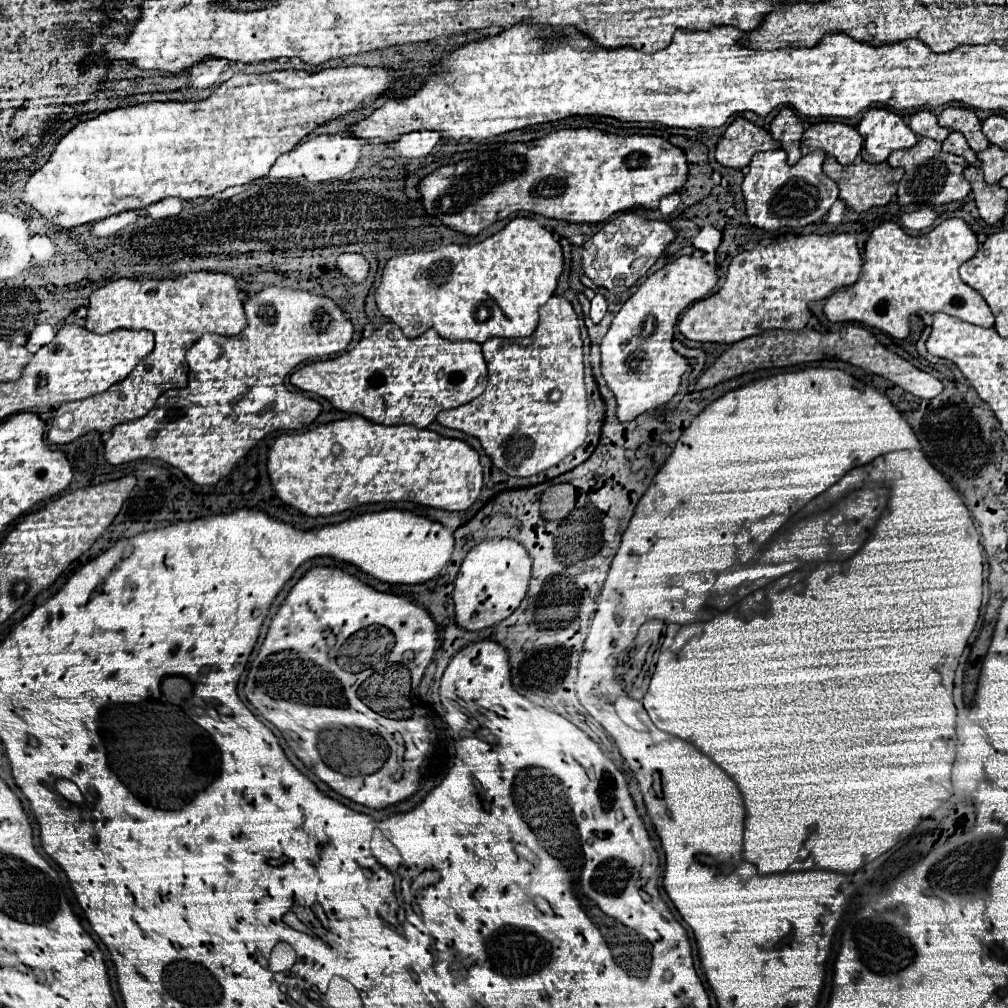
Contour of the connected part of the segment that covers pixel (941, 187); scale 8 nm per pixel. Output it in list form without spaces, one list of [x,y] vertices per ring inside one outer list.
[[[920,137],[912,149],[896,151],[888,157],[890,167],[902,167],[904,177],[898,185],[898,203],[926,203],[926,205],[944,205],[950,201],[960,201],[970,193],[970,183],[964,179],[962,169],[966,167],[964,157],[944,153],[942,145],[934,139]]]

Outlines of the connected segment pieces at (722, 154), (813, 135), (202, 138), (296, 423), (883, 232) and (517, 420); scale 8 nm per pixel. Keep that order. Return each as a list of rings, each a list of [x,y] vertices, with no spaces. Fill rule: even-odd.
[[[738,117],[728,125],[722,141],[716,147],[716,161],[724,167],[744,169],[752,161],[754,153],[772,151],[778,147],[780,141],[776,141],[766,129]]]
[[[820,121],[810,125],[802,135],[802,153],[822,149],[824,153],[838,159],[842,165],[854,163],[862,149],[862,137],[856,127],[840,121]]]
[[[354,65],[354,67],[336,67],[336,69],[320,69],[320,71],[296,71],[296,69],[286,69],[286,71],[272,71],[272,73],[260,73],[260,75],[246,75],[246,73],[236,73],[228,81],[223,83],[217,90],[204,101],[198,103],[164,103],[164,101],[150,101],[150,103],[138,103],[138,105],[130,105],[130,107],[118,107],[112,111],[104,111],[94,119],[82,121],[78,123],[74,129],[70,129],[56,145],[56,149],[52,151],[50,159],[44,163],[42,169],[38,169],[30,181],[26,183],[24,191],[22,191],[22,203],[36,209],[40,213],[40,217],[46,223],[52,223],[56,227],[62,229],[72,229],[78,225],[86,225],[86,223],[94,223],[100,219],[106,219],[110,215],[118,215],[122,211],[132,211],[132,209],[146,209],[150,203],[158,203],[166,197],[180,197],[180,199],[196,199],[196,197],[214,197],[216,193],[234,187],[234,185],[246,185],[258,177],[268,175],[270,167],[276,163],[276,159],[294,149],[302,137],[306,137],[312,129],[316,129],[320,123],[354,111],[362,105],[370,105],[382,91],[386,91],[388,87],[392,87],[394,81],[398,79],[408,79],[406,75],[398,75],[394,71],[388,71],[384,67],[362,67],[362,65]]]
[[[268,287],[244,303],[248,325],[234,337],[204,335],[186,353],[188,385],[184,389],[170,389],[162,393],[156,407],[146,417],[120,423],[112,429],[106,441],[106,461],[112,465],[136,459],[162,459],[178,467],[190,481],[198,485],[214,485],[224,479],[234,465],[266,435],[274,431],[300,431],[316,421],[320,403],[286,389],[286,375],[302,361],[314,357],[324,359],[338,355],[352,341],[352,323],[328,297],[312,295],[308,291]]]
[[[946,219],[940,225],[936,225],[932,231],[928,231],[924,235],[916,235],[916,237],[904,233],[892,221],[882,223],[880,227],[876,227],[870,233],[870,239],[864,245],[864,265],[862,265],[860,279],[854,285],[850,285],[846,289],[838,289],[830,297],[826,297],[824,313],[826,313],[828,321],[832,321],[832,323],[864,323],[864,325],[880,329],[896,339],[908,337],[908,331],[910,331],[908,317],[918,311],[926,311],[926,313],[942,311],[946,315],[958,317],[972,325],[994,327],[994,315],[988,309],[988,303],[982,299],[982,295],[978,291],[968,287],[958,275],[958,267],[964,261],[972,259],[976,255],[976,251],[978,251],[976,235],[962,219]]]
[[[552,295],[540,307],[540,323],[530,337],[500,339],[490,337],[482,343],[490,379],[486,391],[466,405],[440,411],[436,421],[444,427],[464,431],[480,439],[494,465],[512,477],[530,477],[560,463],[578,449],[588,435],[588,395],[584,387],[584,349],[574,307],[568,299]]]

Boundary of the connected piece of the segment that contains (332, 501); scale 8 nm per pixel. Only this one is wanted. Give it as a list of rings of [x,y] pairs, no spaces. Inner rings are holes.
[[[350,415],[302,433],[278,435],[268,451],[268,473],[276,495],[286,505],[312,517],[334,515],[364,503],[380,501],[414,501],[444,511],[466,511],[482,489],[480,455],[468,443],[414,425],[372,423],[360,415]]]

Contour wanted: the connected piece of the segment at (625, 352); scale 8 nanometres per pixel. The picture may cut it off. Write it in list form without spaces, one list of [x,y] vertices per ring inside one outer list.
[[[678,257],[652,273],[638,291],[616,313],[608,333],[602,339],[602,375],[618,401],[618,419],[622,423],[668,403],[686,373],[688,361],[672,347],[678,315],[692,303],[704,299],[718,283],[716,273],[702,257]]]

